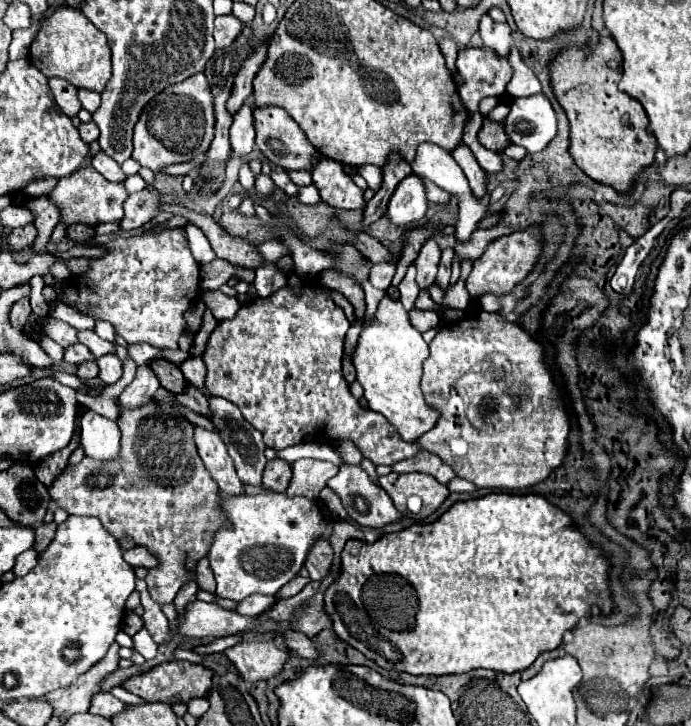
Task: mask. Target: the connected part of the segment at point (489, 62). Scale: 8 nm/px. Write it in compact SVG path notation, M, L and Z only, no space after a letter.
M486 47L460 49L456 69L462 77L462 85L458 89L460 99L472 113L478 111L478 103L482 97L502 95L506 83L512 77L508 59L498 57L492 49Z

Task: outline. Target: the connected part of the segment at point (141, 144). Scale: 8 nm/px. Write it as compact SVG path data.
M198 73L158 93L142 109L138 125L134 125L132 159L138 161L140 167L160 173L176 163L202 159L202 155L206 155L206 147L210 147L212 137L214 137L214 95L210 95L210 85L204 73Z

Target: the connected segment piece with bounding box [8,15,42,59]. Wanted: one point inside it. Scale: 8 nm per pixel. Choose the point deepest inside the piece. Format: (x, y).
(20, 44)

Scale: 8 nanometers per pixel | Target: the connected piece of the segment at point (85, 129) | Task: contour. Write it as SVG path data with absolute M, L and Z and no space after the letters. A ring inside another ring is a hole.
M90 121L90 123L80 123L80 127L78 127L78 131L80 131L80 137L86 141L86 143L92 143L94 139L98 139L98 125L94 123L94 121Z

